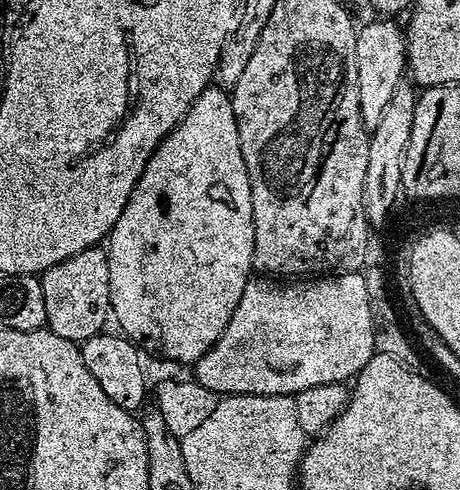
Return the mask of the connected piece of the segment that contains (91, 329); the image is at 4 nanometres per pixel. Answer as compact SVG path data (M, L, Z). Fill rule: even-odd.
M97 245L88 249L82 249L80 253L74 253L74 257L66 257L64 261L58 261L58 265L50 265L50 269L46 269L39 276L42 285L42 301L46 301L46 327L58 337L66 337L74 344L81 344L85 339L101 334L105 330L104 322L109 322L112 302L110 301L110 265L108 264L108 252L103 246Z

